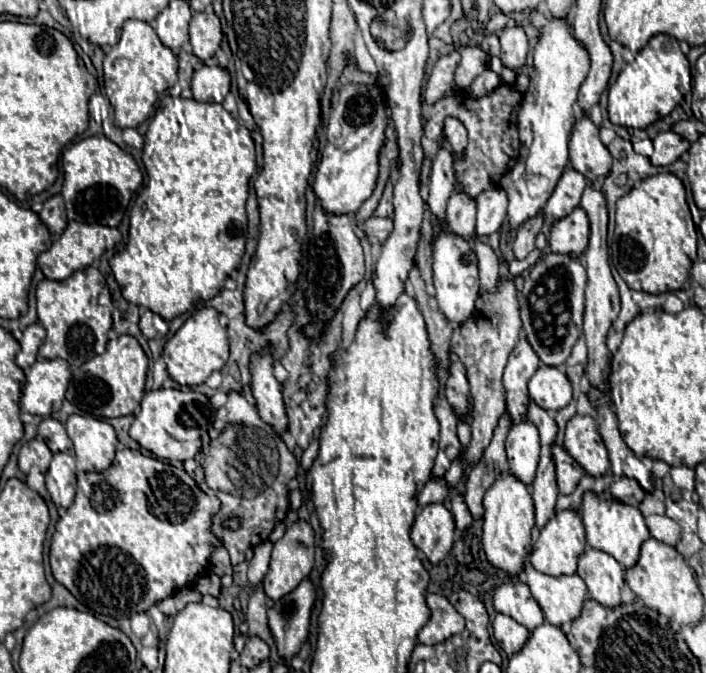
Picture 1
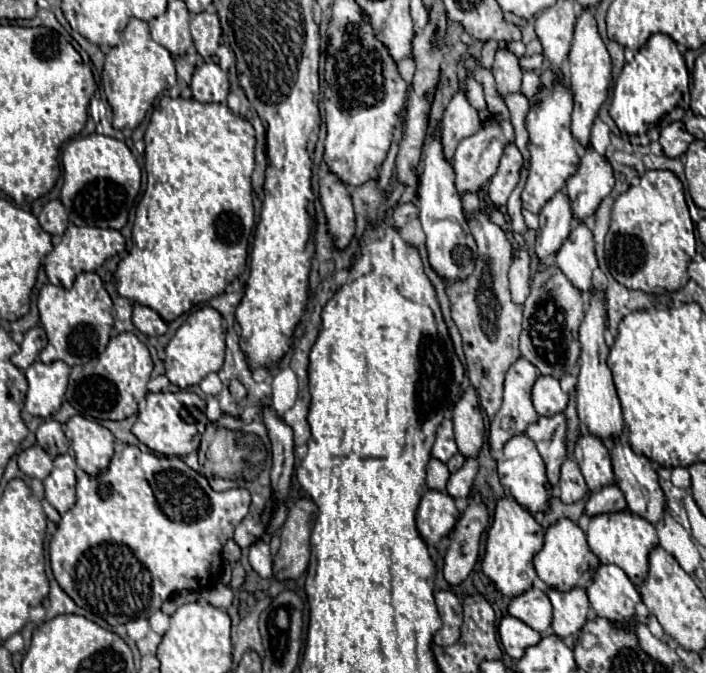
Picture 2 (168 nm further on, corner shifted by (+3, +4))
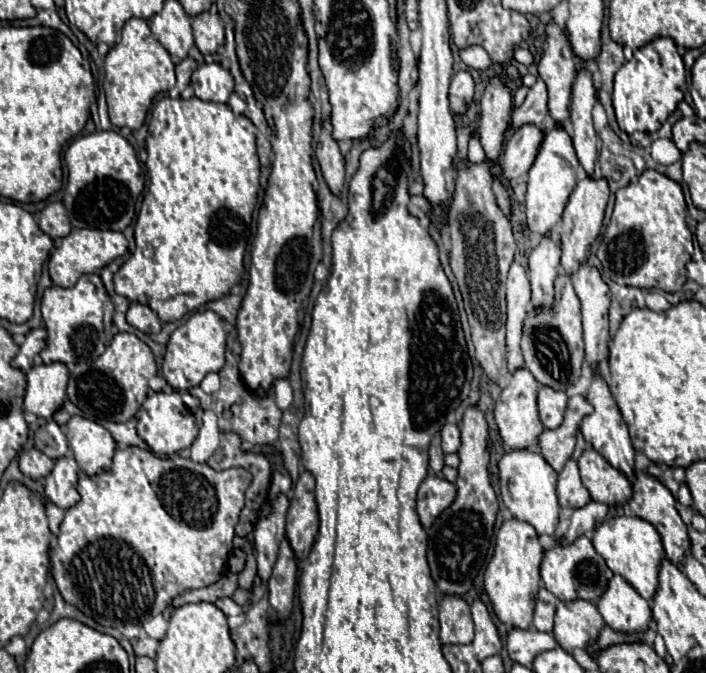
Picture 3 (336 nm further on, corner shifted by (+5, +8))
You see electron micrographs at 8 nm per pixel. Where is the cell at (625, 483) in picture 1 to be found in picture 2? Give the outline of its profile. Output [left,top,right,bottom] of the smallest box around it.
[584,486,626,518]

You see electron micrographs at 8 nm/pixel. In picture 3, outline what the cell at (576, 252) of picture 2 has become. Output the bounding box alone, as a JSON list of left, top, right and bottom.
[572,262,610,368]

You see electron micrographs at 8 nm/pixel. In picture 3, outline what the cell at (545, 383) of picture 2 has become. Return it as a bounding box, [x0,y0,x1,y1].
[538,386,566,428]

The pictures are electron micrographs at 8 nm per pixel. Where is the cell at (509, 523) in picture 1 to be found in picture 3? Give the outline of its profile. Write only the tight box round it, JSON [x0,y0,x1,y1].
[484,518,542,628]

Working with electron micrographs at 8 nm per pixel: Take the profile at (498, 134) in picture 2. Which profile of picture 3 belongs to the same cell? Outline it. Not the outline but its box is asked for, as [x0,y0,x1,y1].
[510,78,554,130]

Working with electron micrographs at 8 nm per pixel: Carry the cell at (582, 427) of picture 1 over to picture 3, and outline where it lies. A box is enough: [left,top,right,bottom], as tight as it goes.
[578,448,632,504]

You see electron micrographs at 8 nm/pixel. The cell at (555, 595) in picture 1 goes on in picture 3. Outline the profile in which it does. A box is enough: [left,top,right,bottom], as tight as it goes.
[554,600,604,652]

